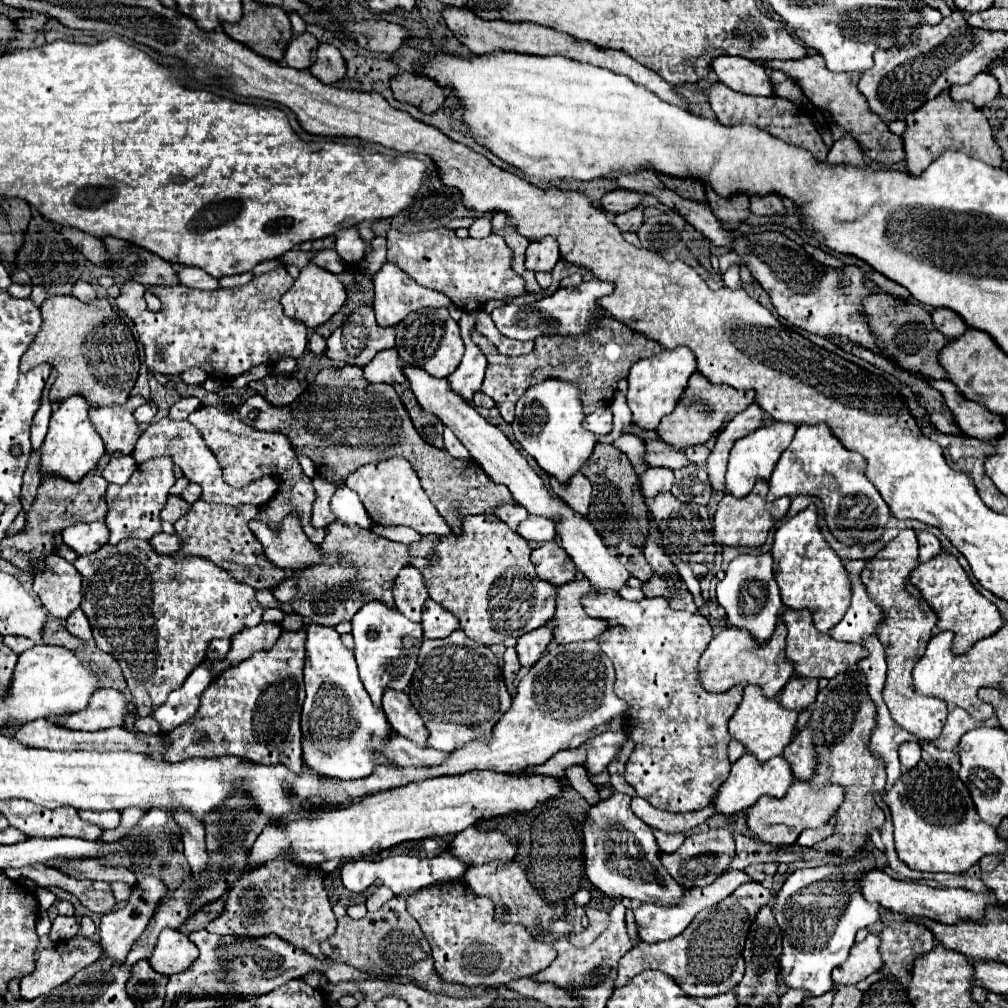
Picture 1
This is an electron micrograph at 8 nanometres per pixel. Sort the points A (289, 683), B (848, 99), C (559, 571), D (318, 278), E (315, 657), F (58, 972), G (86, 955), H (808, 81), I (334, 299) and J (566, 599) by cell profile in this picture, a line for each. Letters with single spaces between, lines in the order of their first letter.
A
B H
C
D I
E
F G
J

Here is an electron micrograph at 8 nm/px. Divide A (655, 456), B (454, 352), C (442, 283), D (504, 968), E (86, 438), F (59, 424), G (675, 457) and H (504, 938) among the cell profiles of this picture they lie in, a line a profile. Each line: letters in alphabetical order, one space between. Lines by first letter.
A G
B
C
D H
E F

